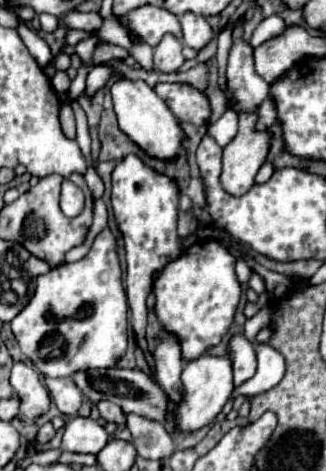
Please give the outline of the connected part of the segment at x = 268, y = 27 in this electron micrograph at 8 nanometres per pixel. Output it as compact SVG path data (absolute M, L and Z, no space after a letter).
M268 16L268 18L264 18L264 20L258 24L258 28L254 30L254 34L252 34L252 38L250 38L248 44L250 44L252 48L256 48L256 46L260 46L262 42L280 36L280 32L284 32L284 28L286 28L286 24L284 24L284 20L282 20L280 16Z

